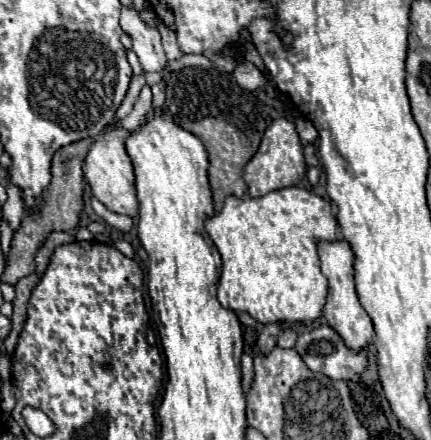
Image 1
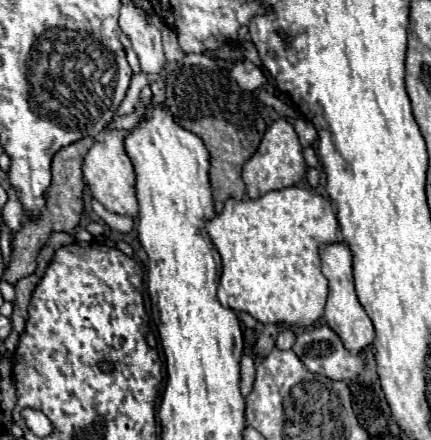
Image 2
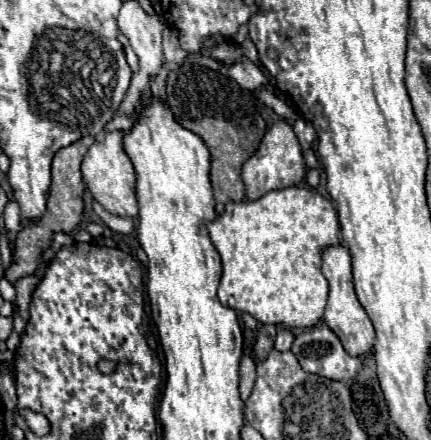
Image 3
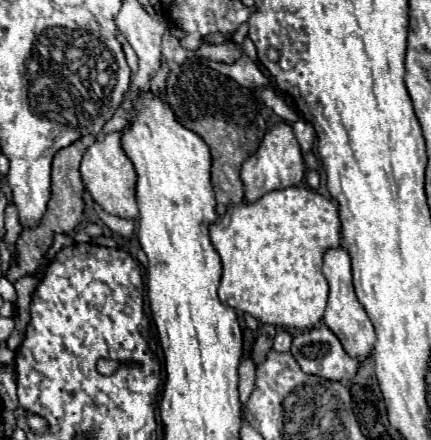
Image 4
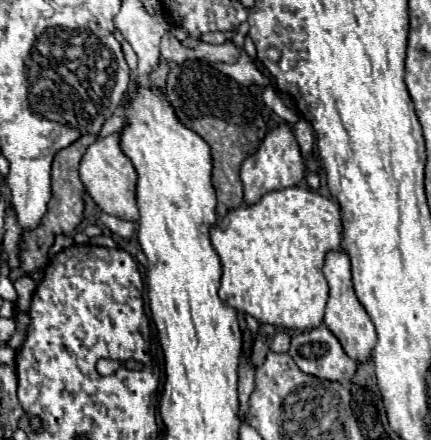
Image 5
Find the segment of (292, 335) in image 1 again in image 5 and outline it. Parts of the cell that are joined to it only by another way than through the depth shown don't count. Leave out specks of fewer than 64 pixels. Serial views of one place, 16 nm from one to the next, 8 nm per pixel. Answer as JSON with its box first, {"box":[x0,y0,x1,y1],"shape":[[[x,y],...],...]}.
{"box":[272,332,290,352],"shape":[[[278,332],[274,342],[272,342],[272,350],[274,352],[288,352],[288,348],[290,348],[290,334]]]}

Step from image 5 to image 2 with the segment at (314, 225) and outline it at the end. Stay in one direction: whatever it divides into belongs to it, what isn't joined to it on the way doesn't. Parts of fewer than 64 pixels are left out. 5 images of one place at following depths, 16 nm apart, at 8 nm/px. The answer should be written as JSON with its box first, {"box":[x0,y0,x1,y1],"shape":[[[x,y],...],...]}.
{"box":[206,186,338,326],"shape":[[[298,186],[282,188],[264,194],[262,198],[242,200],[228,198],[224,210],[206,222],[206,230],[222,256],[222,276],[218,284],[218,300],[238,312],[248,312],[262,324],[310,326],[322,312],[328,296],[324,274],[320,272],[320,244],[338,242],[338,220],[330,200]]]}

